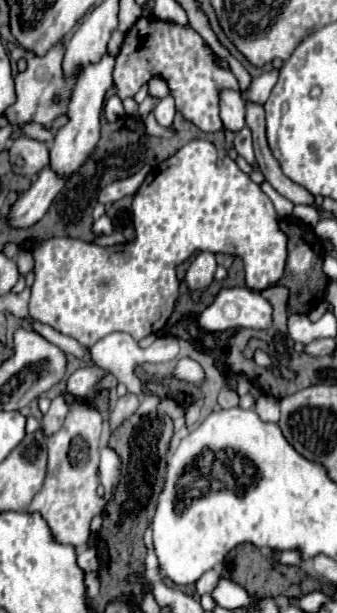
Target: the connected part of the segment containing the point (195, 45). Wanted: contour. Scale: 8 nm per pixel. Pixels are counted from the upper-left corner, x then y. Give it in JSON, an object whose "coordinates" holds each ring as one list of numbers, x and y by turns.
{"coordinates":[[149,18,137,20,137,24,127,32,125,44,119,56,115,58,113,82,117,86,117,96,121,100,135,96,135,92,153,76,161,76,169,82,175,104,183,112,185,120,193,122,203,132,217,132,223,128,219,118,217,92,221,88,239,90,239,84,229,70,221,70,213,62,213,52,205,46,203,38,197,36,197,32,193,32,193,28]]}

